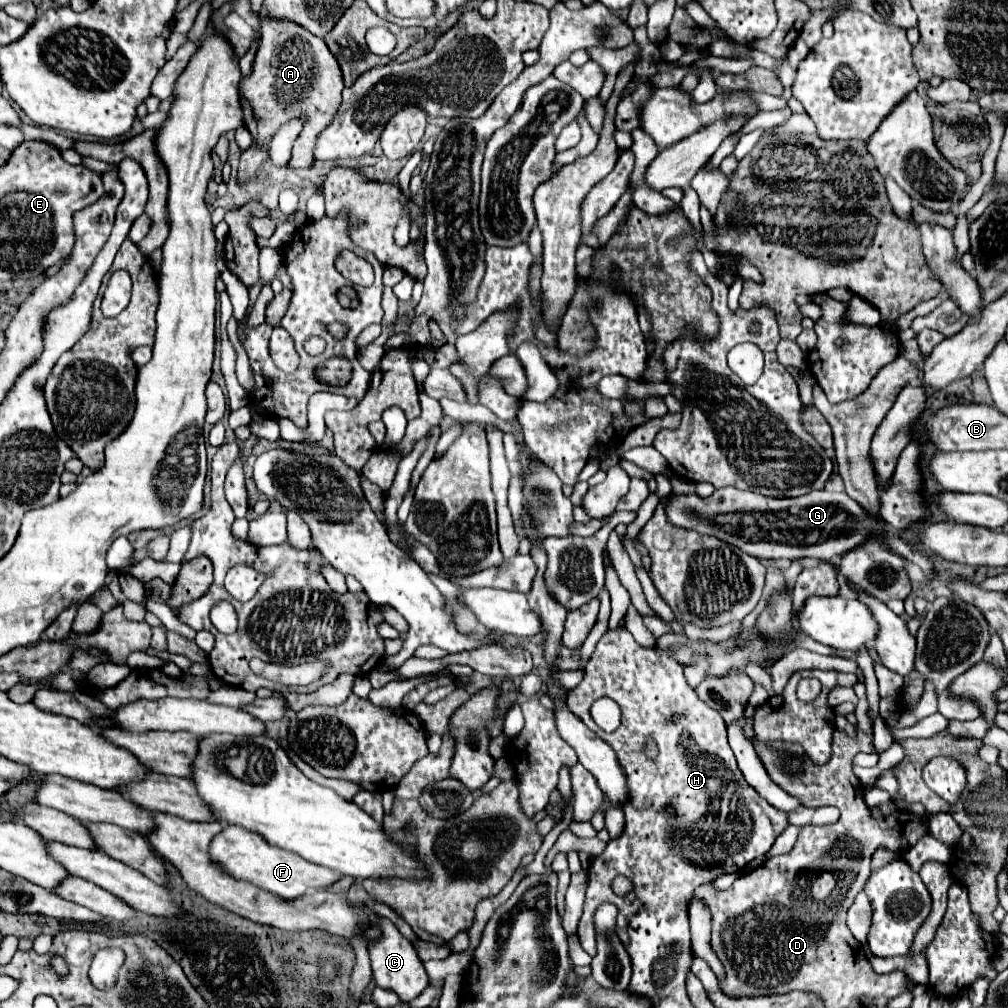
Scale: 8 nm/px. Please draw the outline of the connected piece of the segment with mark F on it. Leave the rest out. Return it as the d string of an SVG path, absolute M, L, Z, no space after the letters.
M224 826L224 830L212 838L210 858L230 878L236 878L240 882L250 882L266 892L280 894L282 898L298 898L302 894L330 886L340 878L330 868L312 864L294 852L286 852L282 848L270 846L260 834L254 834L240 826Z

